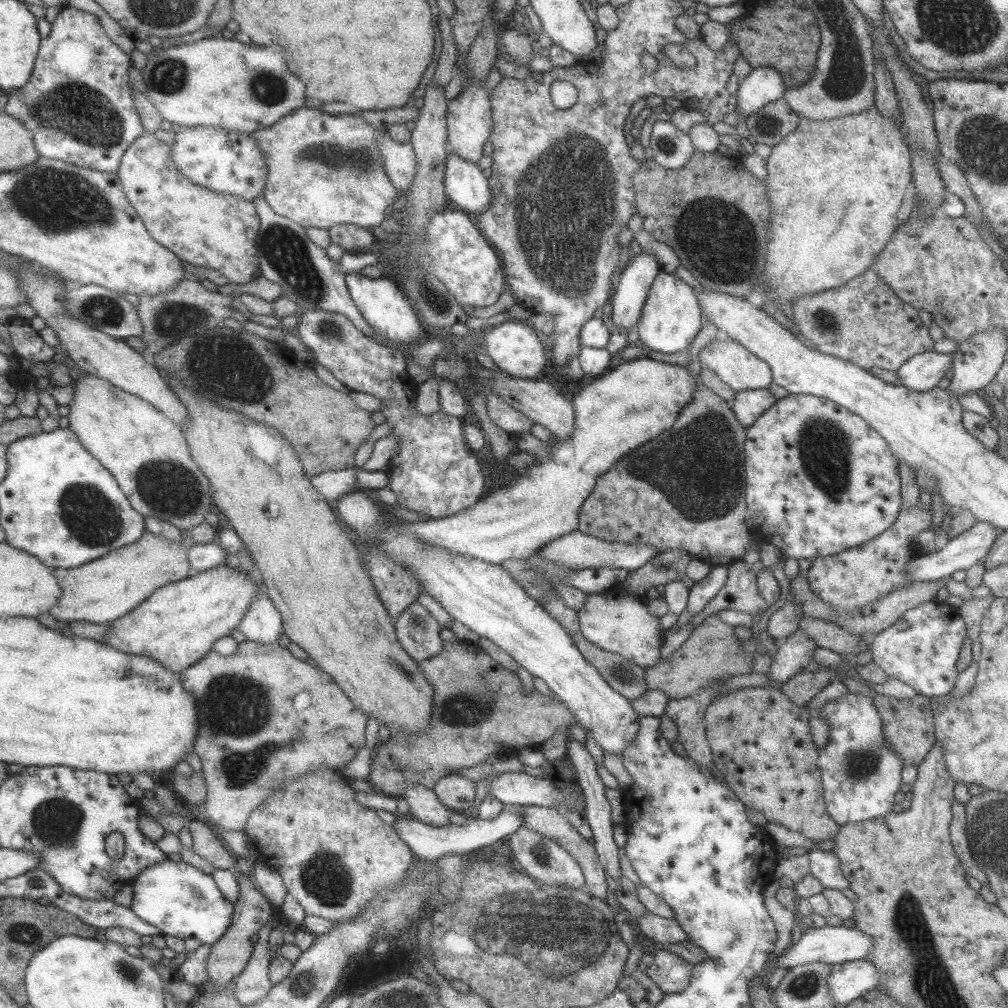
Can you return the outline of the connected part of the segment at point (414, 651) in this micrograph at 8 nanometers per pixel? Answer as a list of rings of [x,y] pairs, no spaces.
[[[417,601],[409,603],[394,621],[397,642],[416,662],[440,651],[440,629],[437,620]]]

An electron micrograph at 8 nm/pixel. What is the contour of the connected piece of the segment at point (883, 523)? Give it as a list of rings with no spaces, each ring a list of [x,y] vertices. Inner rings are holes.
[[[791,394],[777,399],[767,410],[764,410],[755,422],[744,429],[744,470],[745,475],[745,500],[747,517],[751,518],[755,526],[756,535],[764,543],[773,544],[779,552],[789,558],[824,557],[837,554],[842,550],[853,548],[870,538],[881,534],[883,530],[895,522],[899,514],[902,500],[900,497],[900,478],[898,475],[898,462],[887,446],[884,439],[879,438],[875,432],[861,417],[853,414],[850,410],[835,404],[835,402],[822,399],[810,394]]]

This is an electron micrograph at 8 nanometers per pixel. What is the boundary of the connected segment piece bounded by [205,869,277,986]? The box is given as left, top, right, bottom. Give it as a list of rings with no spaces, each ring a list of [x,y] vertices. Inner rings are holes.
[[[232,869],[232,873],[235,875],[239,891],[238,899],[233,903],[232,921],[223,936],[220,936],[219,940],[212,944],[206,958],[205,969],[209,977],[207,982],[213,983],[215,986],[229,982],[243,970],[252,951],[249,937],[253,936],[261,926],[273,921],[277,914],[276,907],[253,886],[243,873],[238,872],[237,869]]]

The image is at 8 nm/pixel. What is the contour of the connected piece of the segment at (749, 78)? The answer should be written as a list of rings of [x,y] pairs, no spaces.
[[[768,66],[753,67],[745,78],[738,81],[736,108],[745,118],[764,104],[782,98],[784,91],[781,75],[775,69]]]

